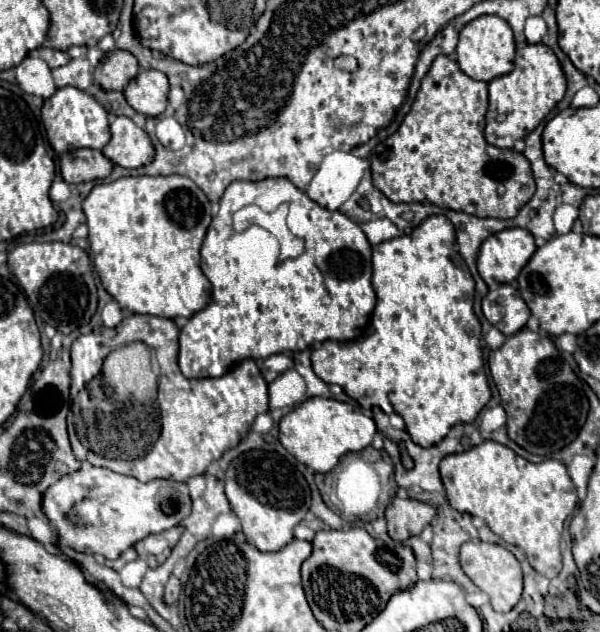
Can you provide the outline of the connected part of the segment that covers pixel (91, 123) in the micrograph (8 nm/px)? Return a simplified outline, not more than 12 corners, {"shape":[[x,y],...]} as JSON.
{"shape":[[61,87],[41,109],[55,153],[103,149],[107,111]]}

